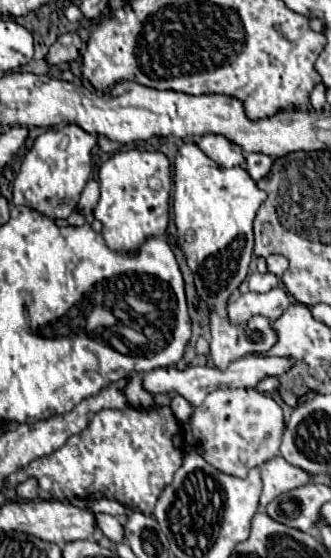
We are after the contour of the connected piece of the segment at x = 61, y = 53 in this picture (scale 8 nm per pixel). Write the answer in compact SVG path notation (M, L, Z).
M65 33L59 35L57 41L51 45L49 53L45 55L45 61L51 65L59 65L63 61L73 61L79 55L81 49L81 39L77 33Z

